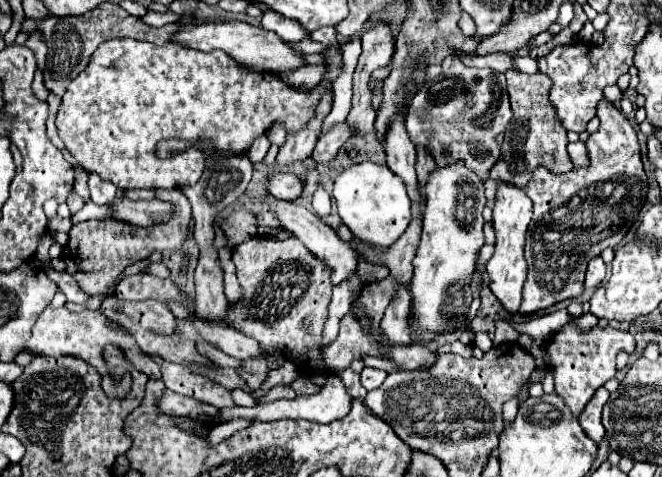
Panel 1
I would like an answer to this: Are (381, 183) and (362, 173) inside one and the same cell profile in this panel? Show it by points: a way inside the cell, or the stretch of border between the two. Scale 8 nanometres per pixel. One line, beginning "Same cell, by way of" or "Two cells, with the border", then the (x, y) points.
Same cell, by way of (373, 176)

